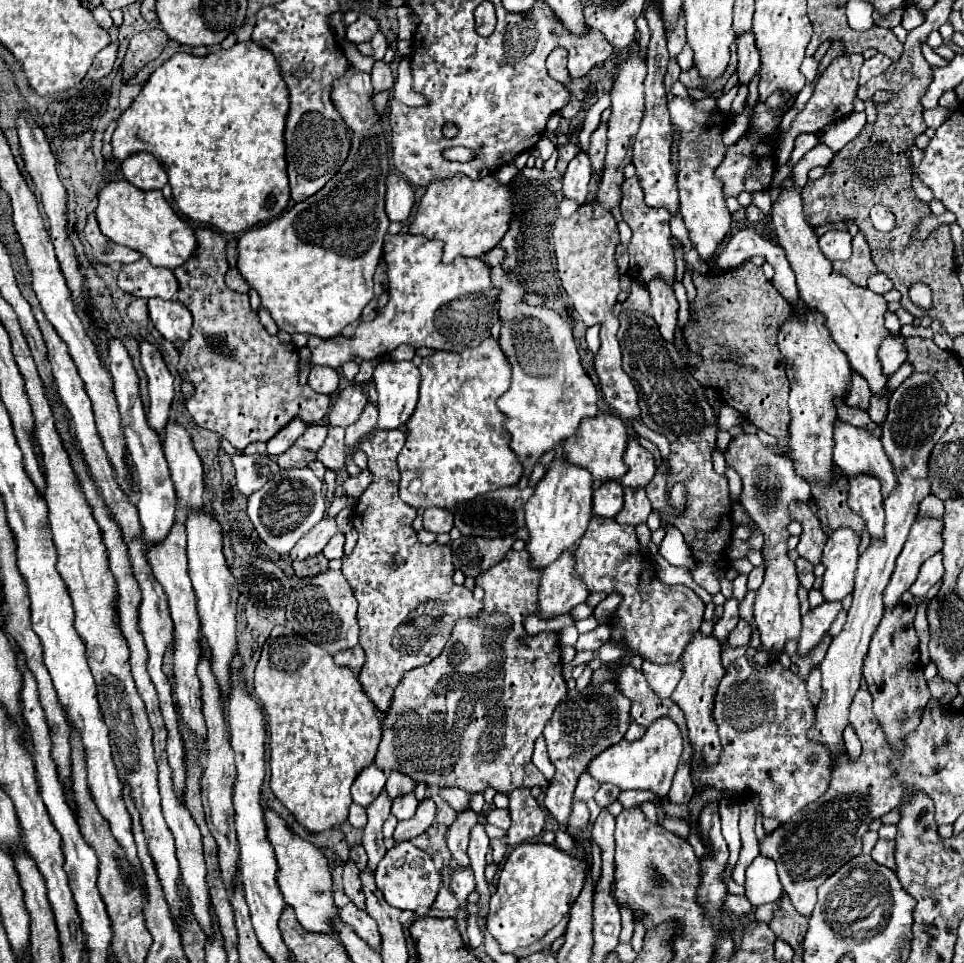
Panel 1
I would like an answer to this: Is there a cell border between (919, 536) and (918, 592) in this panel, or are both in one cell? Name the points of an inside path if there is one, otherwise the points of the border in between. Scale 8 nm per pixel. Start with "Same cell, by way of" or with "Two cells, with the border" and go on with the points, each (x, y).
Two cells, with the border (909, 591), (909, 588), (917, 579), (921, 566), (934, 553), (941, 551)

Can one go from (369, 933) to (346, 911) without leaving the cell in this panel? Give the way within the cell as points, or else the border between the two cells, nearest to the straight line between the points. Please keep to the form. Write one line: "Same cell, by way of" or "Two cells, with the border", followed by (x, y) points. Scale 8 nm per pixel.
Same cell, by way of (368, 933)

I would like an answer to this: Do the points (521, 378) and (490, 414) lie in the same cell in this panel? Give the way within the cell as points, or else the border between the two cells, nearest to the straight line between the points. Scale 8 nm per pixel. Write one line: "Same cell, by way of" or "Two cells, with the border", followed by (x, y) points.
Two cells, with the border (499, 346), (512, 370), (510, 388), (496, 401), (499, 410), (506, 414), (507, 417), (505, 428), (506, 431), (510, 432), (511, 448)

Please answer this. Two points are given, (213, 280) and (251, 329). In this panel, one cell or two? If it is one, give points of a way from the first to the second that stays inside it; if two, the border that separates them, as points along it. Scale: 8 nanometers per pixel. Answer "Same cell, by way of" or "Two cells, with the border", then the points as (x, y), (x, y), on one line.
Same cell, by way of (219, 315)

